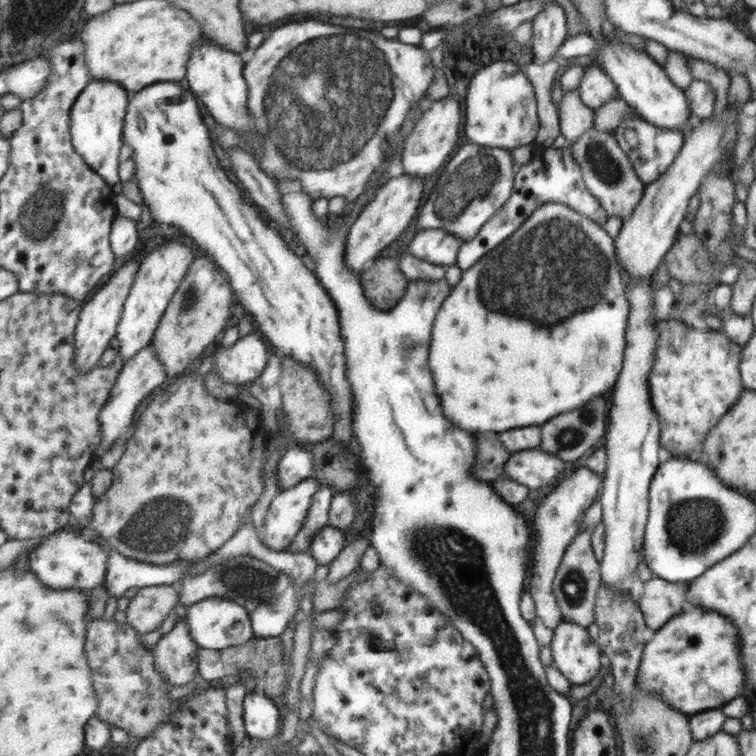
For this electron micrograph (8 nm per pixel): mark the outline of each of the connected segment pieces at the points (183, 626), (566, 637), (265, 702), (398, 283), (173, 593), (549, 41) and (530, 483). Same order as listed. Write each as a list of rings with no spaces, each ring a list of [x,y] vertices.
[[[180,614],[173,629],[164,635],[154,648],[157,670],[161,670],[165,680],[173,684],[173,687],[187,686],[198,676],[199,651],[200,646],[189,630],[187,618]]]
[[[560,621],[548,646],[552,664],[570,684],[585,684],[599,670],[599,648],[577,623]]]
[[[251,690],[244,700],[245,728],[253,739],[269,740],[279,732],[279,720],[284,713],[279,711],[272,698]]]
[[[377,259],[373,265],[359,275],[361,287],[364,288],[364,294],[377,310],[387,311],[397,304],[397,301],[404,295],[408,279],[399,272],[399,266],[396,259]]]
[[[162,584],[136,590],[130,595],[128,622],[141,634],[153,632],[165,618],[180,607],[178,585]]]
[[[547,2],[541,6],[541,10],[532,19],[532,33],[530,46],[536,62],[553,62],[557,48],[569,37],[569,14],[565,14],[565,6],[560,6],[555,2]]]
[[[538,446],[522,451],[510,451],[510,454],[503,476],[529,490],[553,486],[563,468],[560,458],[551,456]]]

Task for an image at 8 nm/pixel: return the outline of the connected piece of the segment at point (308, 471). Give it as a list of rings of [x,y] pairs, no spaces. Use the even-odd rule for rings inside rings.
[[[306,445],[290,446],[289,450],[277,464],[277,479],[281,482],[281,489],[289,490],[303,480],[311,478],[315,473],[313,452],[307,450]]]

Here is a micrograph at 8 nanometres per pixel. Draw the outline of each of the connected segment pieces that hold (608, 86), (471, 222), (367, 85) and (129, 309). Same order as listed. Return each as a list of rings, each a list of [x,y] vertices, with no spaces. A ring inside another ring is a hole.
[[[595,64],[584,67],[581,81],[576,88],[581,102],[592,110],[609,101],[611,97],[619,96],[611,78]]]
[[[465,144],[453,154],[445,164],[443,172],[437,176],[421,214],[417,214],[415,230],[441,228],[461,238],[461,242],[476,236],[493,216],[496,216],[509,196],[514,192],[515,164],[509,150],[483,148],[475,144]]]
[[[299,22],[273,30],[246,62],[244,76],[249,86],[249,112],[257,122],[257,132],[266,139],[260,169],[274,179],[301,180],[305,192],[315,201],[343,196],[348,202],[354,202],[379,169],[389,141],[397,136],[412,112],[411,104],[427,90],[433,68],[427,52],[420,46],[403,44],[395,38],[387,40],[373,32],[365,32],[365,38],[361,38],[357,30],[333,30],[331,24],[323,22]],[[311,30],[313,38],[319,34],[333,36],[307,42]]]
[[[181,239],[162,244],[153,254],[143,259],[141,270],[137,273],[136,284],[133,285],[133,290],[125,303],[124,316],[121,317],[120,328],[116,336],[120,342],[118,354],[125,362],[136,357],[141,350],[151,344],[161,319],[185,277],[188,276],[189,269],[192,268],[195,260],[196,257],[190,245]]]

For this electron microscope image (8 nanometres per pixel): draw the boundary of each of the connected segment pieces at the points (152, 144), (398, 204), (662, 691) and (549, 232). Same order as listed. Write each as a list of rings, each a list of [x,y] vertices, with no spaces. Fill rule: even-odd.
[[[161,82],[161,84],[157,84],[157,86],[148,86],[130,96],[128,113],[125,118],[124,150],[135,162],[136,172],[134,176],[143,196],[143,204],[148,209],[147,221],[153,222],[155,225],[167,223],[183,229],[183,232],[189,236],[189,240],[196,242],[196,244],[228,275],[232,283],[232,289],[235,294],[237,294],[237,300],[239,300],[243,309],[247,310],[248,315],[252,316],[257,324],[259,324],[261,332],[268,338],[270,343],[277,350],[277,353],[285,357],[293,357],[299,363],[302,363],[303,366],[310,367],[313,371],[316,371],[316,374],[320,376],[320,382],[324,384],[324,388],[328,391],[328,394],[332,396],[332,411],[333,414],[336,415],[336,422],[333,426],[333,435],[331,437],[332,440],[336,441],[336,444],[341,446],[341,448],[345,448],[345,450],[357,452],[359,446],[356,444],[356,434],[352,431],[352,418],[355,416],[355,412],[352,411],[352,388],[347,378],[347,359],[344,355],[344,337],[340,331],[340,315],[336,303],[333,302],[332,295],[325,289],[320,278],[303,264],[301,257],[298,258],[293,254],[287,247],[287,242],[279,235],[279,232],[275,232],[275,230],[269,228],[269,226],[261,220],[261,216],[257,214],[257,210],[255,210],[253,206],[245,204],[241,190],[231,182],[231,178],[225,174],[225,170],[221,168],[221,164],[219,164],[219,160],[217,160],[217,156],[215,156],[213,142],[211,142],[209,130],[207,130],[207,126],[205,126],[205,122],[203,122],[201,110],[199,110],[199,108],[193,108],[193,106],[189,106],[189,104],[177,104],[177,108],[169,108],[169,106],[167,106],[171,100],[175,100],[175,98],[181,96],[181,94],[183,94],[183,88],[181,88],[181,86],[177,86],[177,84],[173,84],[173,82]]]
[[[403,173],[397,177],[388,178],[374,191],[373,198],[363,205],[357,218],[346,232],[344,256],[349,270],[358,274],[363,264],[375,260],[377,254],[395,240],[395,236],[415,216],[419,200],[421,200],[421,190],[423,190],[421,178]]]
[[[686,606],[659,627],[651,640],[644,642],[640,655],[639,686],[645,686],[645,690],[657,694],[657,698],[665,698],[665,702],[681,714],[692,716],[720,708],[732,698],[741,696],[748,680],[742,661],[740,632],[723,614],[701,606]]]
[[[545,202],[544,205],[537,208],[524,224],[508,238],[509,242],[507,242],[507,240],[503,241],[501,246],[497,246],[497,250],[489,250],[489,254],[485,254],[485,258],[481,258],[481,260],[479,260],[477,264],[473,264],[469,270],[461,271],[461,280],[453,286],[453,294],[449,294],[447,298],[443,299],[440,310],[438,310],[432,329],[433,348],[431,348],[429,354],[427,354],[427,366],[429,366],[429,370],[433,370],[433,378],[437,378],[437,390],[441,390],[441,402],[445,402],[445,418],[447,418],[451,424],[457,422],[457,426],[461,426],[461,430],[469,430],[468,434],[471,435],[479,435],[485,432],[493,432],[499,435],[513,429],[524,429],[529,426],[540,427],[544,425],[545,420],[553,418],[561,412],[567,413],[569,410],[580,409],[581,406],[585,406],[588,402],[591,402],[592,398],[605,397],[605,395],[609,394],[609,391],[614,388],[617,378],[619,378],[620,370],[623,368],[624,350],[627,348],[626,333],[628,314],[631,312],[631,303],[628,301],[627,293],[625,292],[624,275],[623,272],[621,272],[621,268],[619,268],[620,263],[617,262],[616,246],[611,244],[611,238],[609,238],[609,236],[605,236],[605,230],[599,228],[599,223],[593,219],[585,218],[579,211],[575,211],[569,206],[559,204],[559,202]],[[553,280],[555,280],[555,284],[565,284],[565,286],[561,288],[561,298],[565,298],[565,300],[569,300],[569,302],[555,302],[555,300],[553,300],[553,290],[551,290]]]

